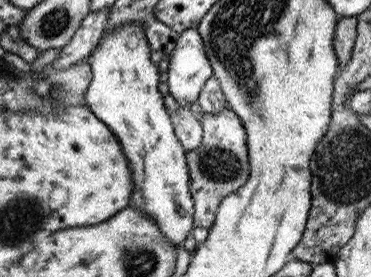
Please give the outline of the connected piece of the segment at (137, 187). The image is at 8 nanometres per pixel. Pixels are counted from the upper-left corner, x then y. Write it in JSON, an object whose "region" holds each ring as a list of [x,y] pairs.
{"region":[[[126,22],[112,28],[99,39],[97,47],[87,55],[86,62],[91,69],[91,80],[85,91],[85,105],[114,135],[128,163],[133,181],[129,206],[135,207],[135,210],[142,212],[147,218],[152,218],[167,242],[176,247],[187,235],[190,235],[190,231],[194,228],[186,152],[182,150],[174,134],[169,118],[170,113],[166,110],[163,97],[158,92],[159,71],[157,65],[150,60],[148,40],[143,27],[134,22]]]}

